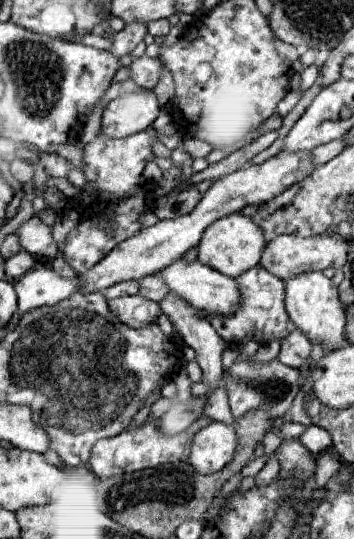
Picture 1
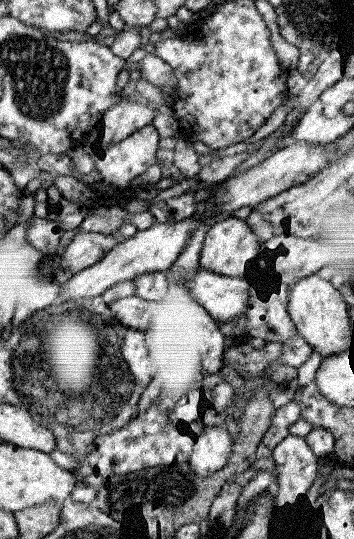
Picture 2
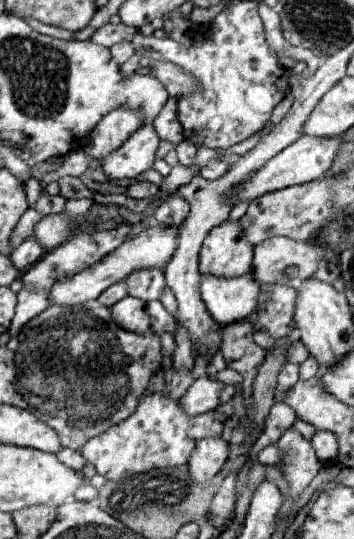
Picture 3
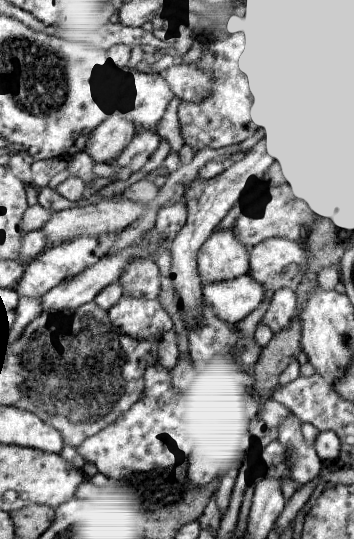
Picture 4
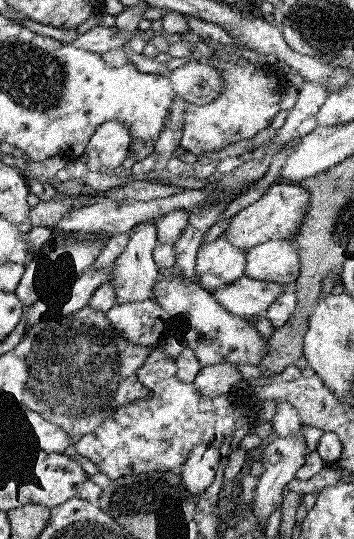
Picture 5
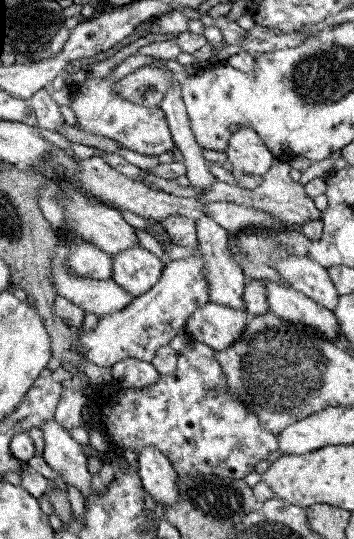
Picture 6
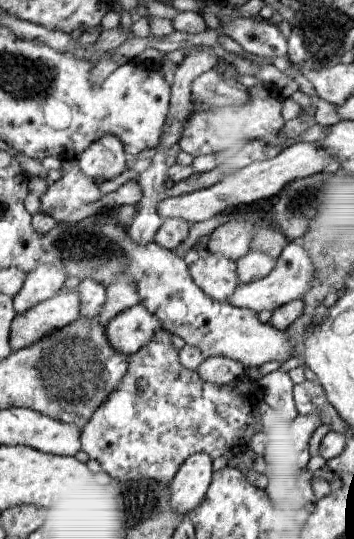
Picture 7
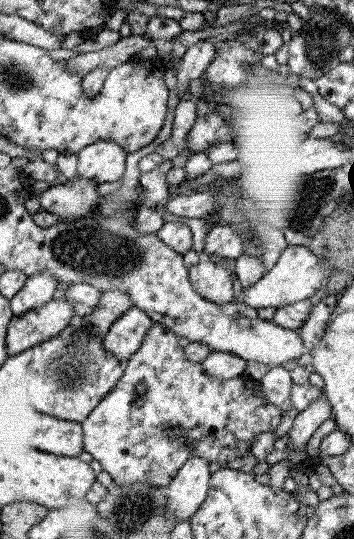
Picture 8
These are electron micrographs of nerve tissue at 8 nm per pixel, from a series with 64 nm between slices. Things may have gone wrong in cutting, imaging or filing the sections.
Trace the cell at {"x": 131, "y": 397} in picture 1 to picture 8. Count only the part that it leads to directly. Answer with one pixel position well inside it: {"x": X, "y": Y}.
{"x": 66, "y": 377}

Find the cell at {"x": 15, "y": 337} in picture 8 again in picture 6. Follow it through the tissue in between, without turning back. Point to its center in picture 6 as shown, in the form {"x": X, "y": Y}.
{"x": 284, "y": 303}

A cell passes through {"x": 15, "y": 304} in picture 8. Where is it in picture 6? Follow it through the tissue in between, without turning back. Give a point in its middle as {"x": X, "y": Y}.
{"x": 309, "y": 279}

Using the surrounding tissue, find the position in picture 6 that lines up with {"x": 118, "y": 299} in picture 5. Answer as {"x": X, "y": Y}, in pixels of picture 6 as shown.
{"x": 235, "y": 299}

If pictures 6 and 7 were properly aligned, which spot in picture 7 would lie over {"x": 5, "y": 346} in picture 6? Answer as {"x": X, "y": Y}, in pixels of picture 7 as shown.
{"x": 348, "y": 346}

